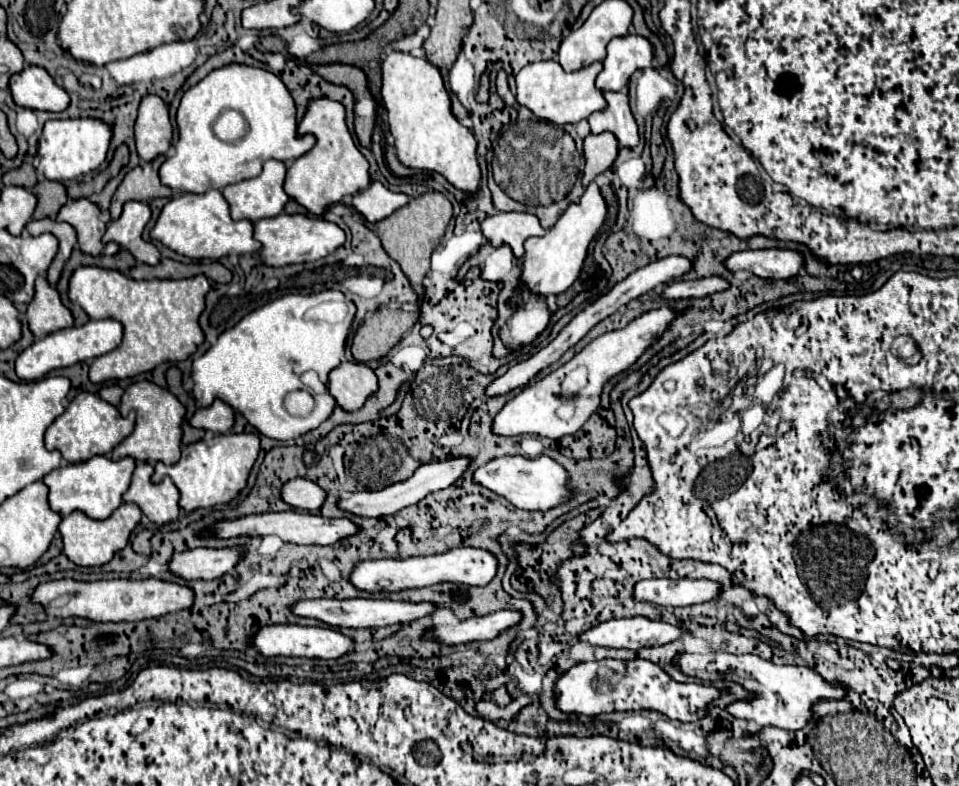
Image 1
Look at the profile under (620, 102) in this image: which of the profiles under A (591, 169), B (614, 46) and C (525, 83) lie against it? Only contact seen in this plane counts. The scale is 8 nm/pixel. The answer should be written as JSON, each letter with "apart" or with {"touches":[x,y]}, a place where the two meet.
{"A":{"touches":[605,131]},"B":{"touches":[612,90]},"C":{"touches":[601,109]}}

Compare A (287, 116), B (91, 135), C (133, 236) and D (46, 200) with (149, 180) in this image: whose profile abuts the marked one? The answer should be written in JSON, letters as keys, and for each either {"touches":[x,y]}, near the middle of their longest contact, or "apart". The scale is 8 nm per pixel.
{"A":{"touches":[161,181]},"B":"apart","C":{"touches":[125,203]},"D":"apart"}

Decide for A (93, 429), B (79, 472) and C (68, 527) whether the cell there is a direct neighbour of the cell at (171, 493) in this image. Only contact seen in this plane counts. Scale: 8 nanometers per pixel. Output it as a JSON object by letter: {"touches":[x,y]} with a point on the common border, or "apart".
{"A":"apart","B":{"touches":[129,483]},"C":{"touches":[136,505]}}

